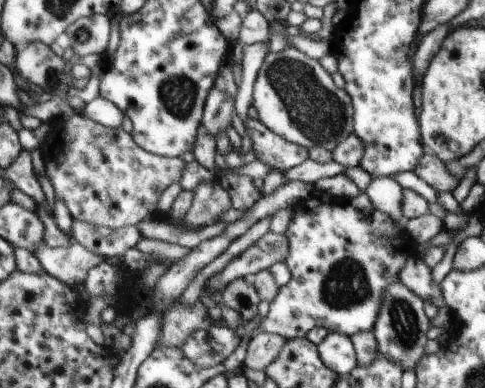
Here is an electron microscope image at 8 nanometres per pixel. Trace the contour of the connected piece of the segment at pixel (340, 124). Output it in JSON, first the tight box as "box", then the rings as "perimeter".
{"box":[252,44,353,152],"perimeter":[[[292,44],[281,52],[267,54],[253,87],[252,105],[266,128],[308,150],[322,146],[332,152],[342,138],[353,132],[350,96],[334,84],[318,60],[305,56]]]}

